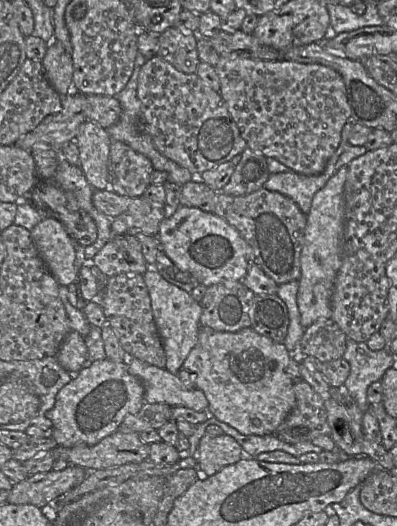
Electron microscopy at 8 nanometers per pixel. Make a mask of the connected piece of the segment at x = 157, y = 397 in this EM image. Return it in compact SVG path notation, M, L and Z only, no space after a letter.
M128 357L127 369L143 384L146 403L163 403L171 407L183 406L195 411L206 410L208 407L208 401L200 389L185 388L177 374L165 368Z

